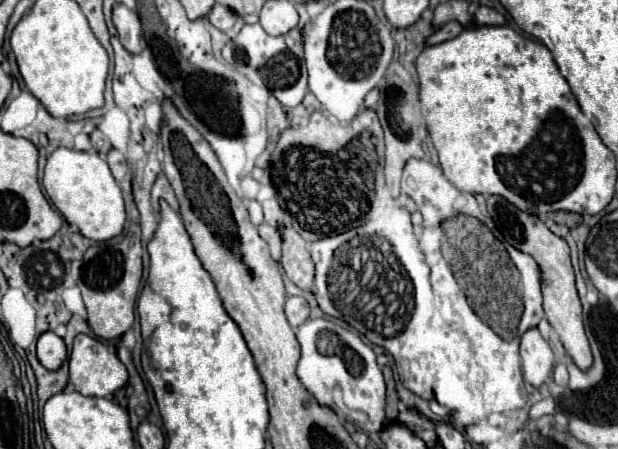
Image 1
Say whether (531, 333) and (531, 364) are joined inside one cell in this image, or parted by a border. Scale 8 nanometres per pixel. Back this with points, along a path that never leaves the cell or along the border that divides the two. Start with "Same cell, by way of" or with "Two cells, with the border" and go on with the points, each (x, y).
Same cell, by way of (531, 352)

